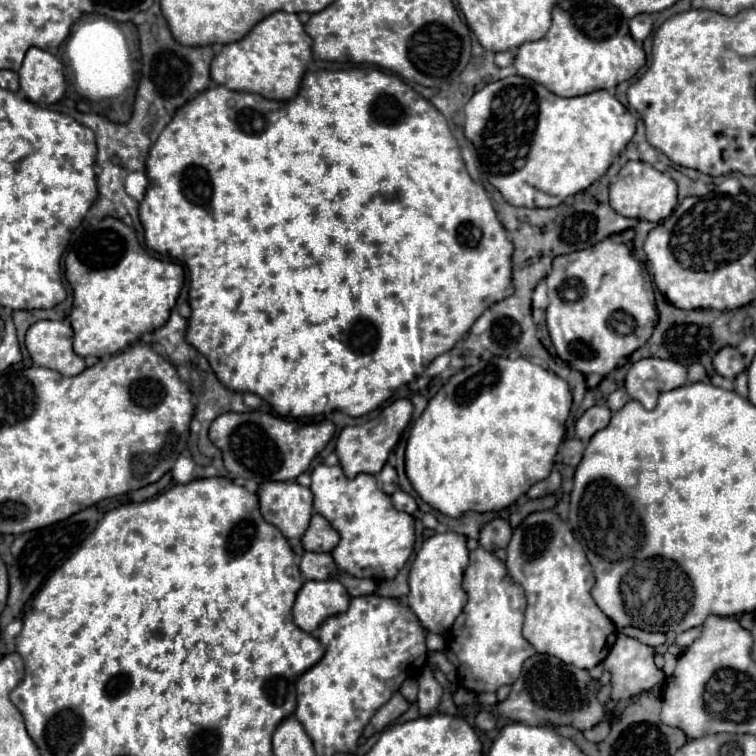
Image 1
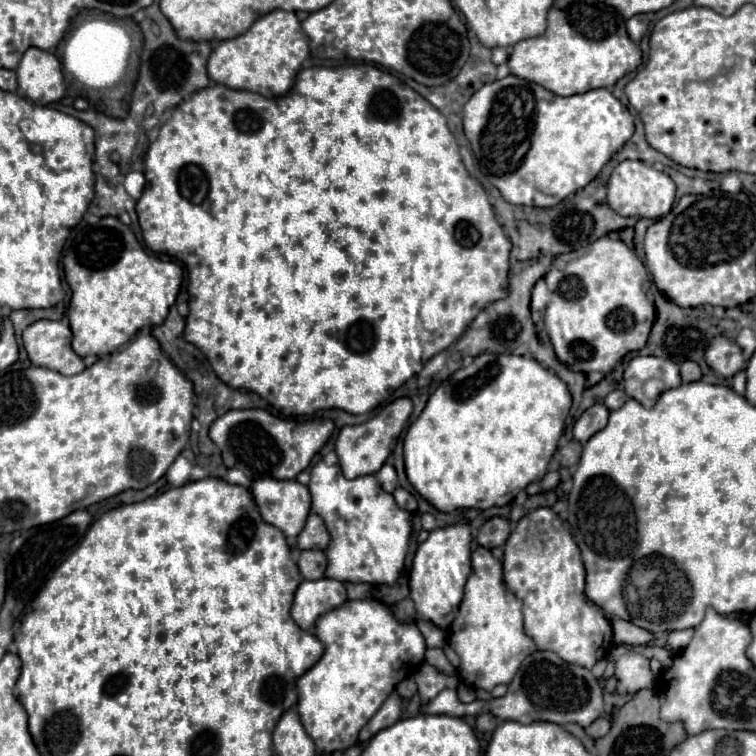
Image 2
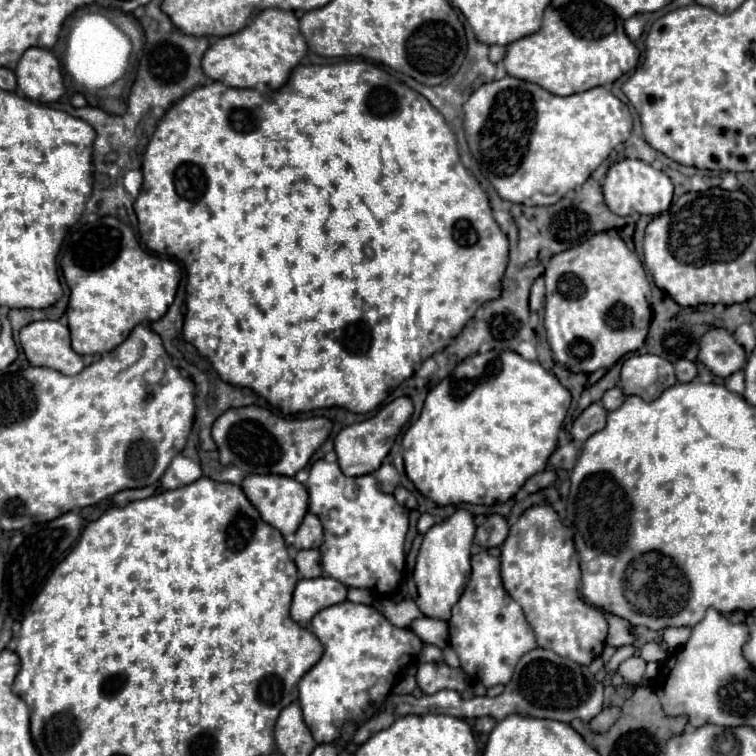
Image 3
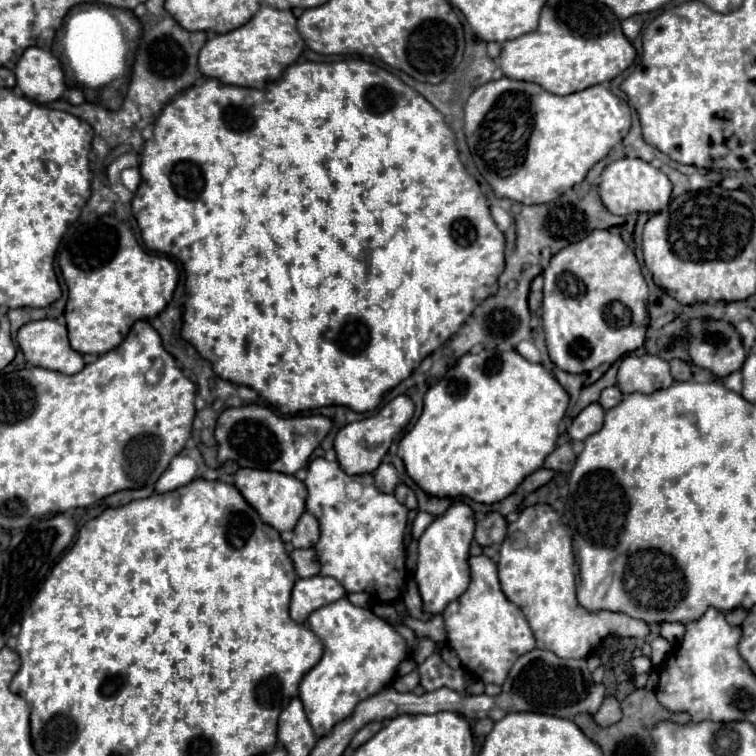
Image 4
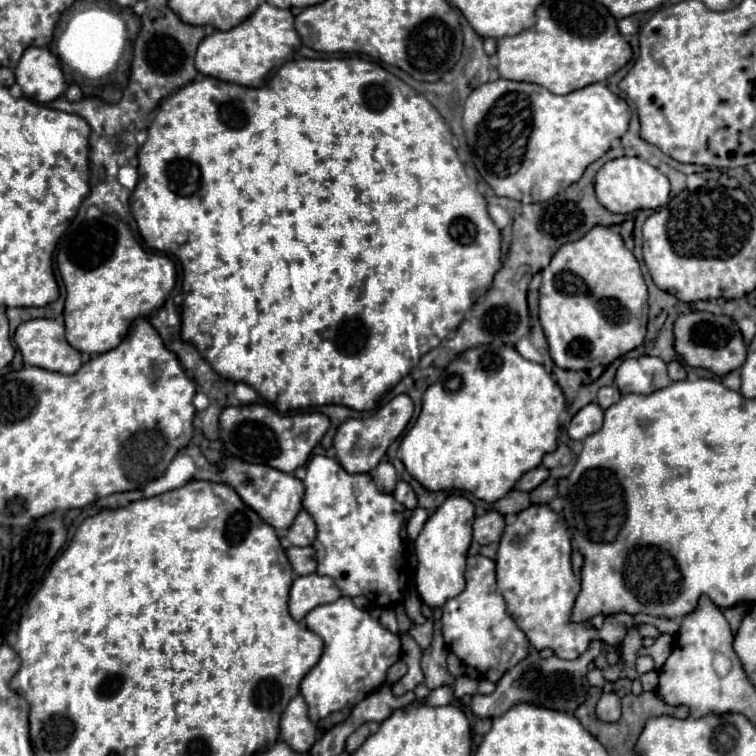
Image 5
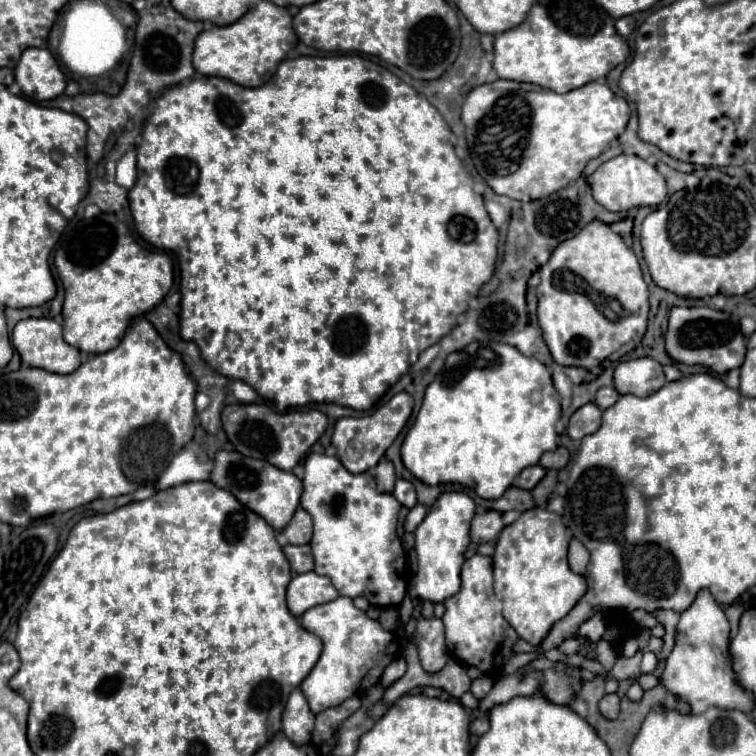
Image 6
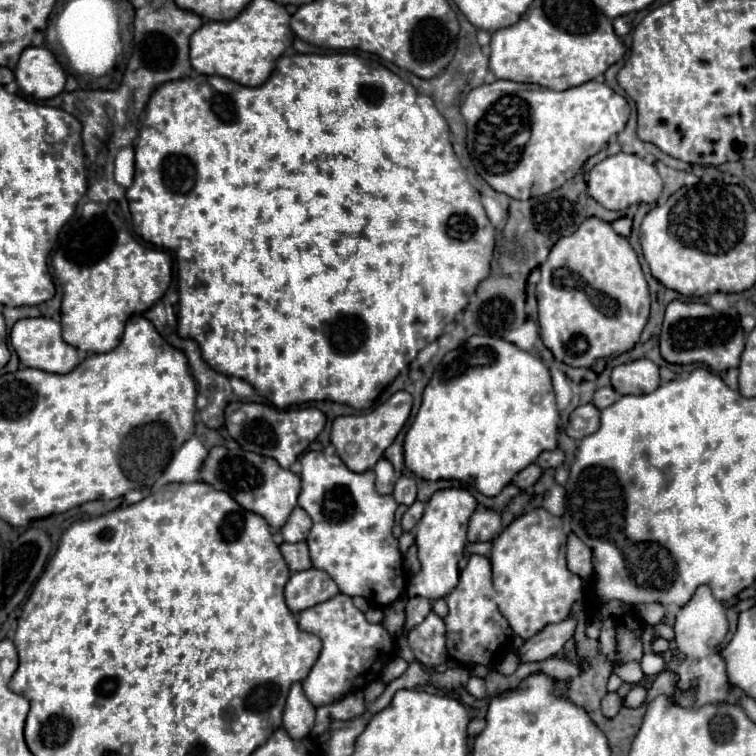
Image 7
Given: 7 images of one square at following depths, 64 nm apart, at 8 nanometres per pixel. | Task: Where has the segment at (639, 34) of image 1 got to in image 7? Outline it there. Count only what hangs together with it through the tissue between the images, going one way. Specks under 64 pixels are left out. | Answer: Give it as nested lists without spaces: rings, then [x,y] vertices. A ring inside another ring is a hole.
[[[620,16],[614,20],[614,30],[618,36],[626,36],[632,30],[632,18],[630,16]]]

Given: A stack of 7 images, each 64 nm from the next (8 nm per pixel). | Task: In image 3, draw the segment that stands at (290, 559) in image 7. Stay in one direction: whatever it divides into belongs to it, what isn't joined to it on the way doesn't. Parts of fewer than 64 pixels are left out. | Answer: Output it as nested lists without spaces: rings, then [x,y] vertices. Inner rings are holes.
[[[300,550],[296,554],[296,566],[302,578],[318,578],[322,570],[322,558],[318,550]]]

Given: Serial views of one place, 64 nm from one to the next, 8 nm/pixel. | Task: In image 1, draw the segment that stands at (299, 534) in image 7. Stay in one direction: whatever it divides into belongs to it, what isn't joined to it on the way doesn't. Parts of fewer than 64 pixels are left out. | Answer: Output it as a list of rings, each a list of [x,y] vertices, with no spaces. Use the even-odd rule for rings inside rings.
[[[314,514],[310,520],[310,528],[302,536],[304,550],[332,552],[338,546],[338,542],[340,542],[340,534],[330,526],[330,522],[324,516]]]

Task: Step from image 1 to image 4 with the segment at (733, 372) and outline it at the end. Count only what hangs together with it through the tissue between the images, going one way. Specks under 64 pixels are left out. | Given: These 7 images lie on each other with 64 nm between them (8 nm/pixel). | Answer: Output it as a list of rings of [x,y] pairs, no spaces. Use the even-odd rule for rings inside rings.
[[[692,320],[690,356],[696,366],[712,370],[718,378],[742,368],[746,360],[744,346],[736,328],[722,320]]]

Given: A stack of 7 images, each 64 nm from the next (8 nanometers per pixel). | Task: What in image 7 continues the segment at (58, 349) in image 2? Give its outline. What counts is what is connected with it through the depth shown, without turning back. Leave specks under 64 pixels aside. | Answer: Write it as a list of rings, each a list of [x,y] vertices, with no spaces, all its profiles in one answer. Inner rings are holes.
[[[40,316],[40,318],[18,320],[10,332],[10,344],[14,346],[20,358],[20,364],[28,368],[40,368],[40,370],[54,372],[54,374],[68,374],[80,362],[76,348],[72,348],[70,344],[62,340],[62,328],[52,318]]]

